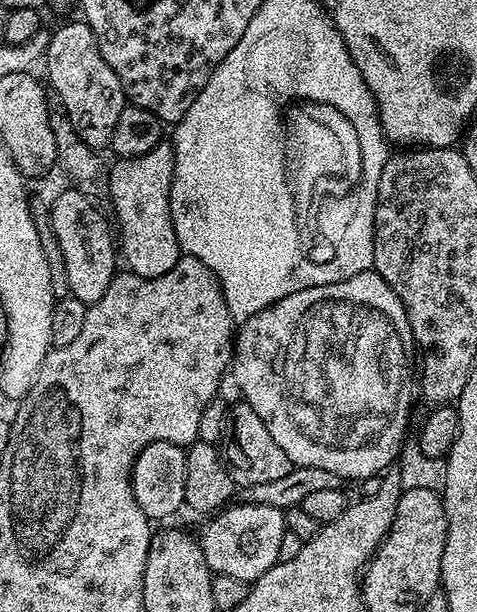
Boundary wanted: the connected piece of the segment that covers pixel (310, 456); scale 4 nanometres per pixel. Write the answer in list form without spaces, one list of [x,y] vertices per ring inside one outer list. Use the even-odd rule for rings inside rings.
[[[374,271],[357,273],[357,277],[349,277],[345,281],[333,281],[329,285],[301,287],[297,293],[289,297],[281,297],[273,305],[261,309],[253,317],[242,320],[240,329],[233,339],[233,358],[230,370],[237,377],[237,385],[241,385],[242,402],[248,403],[265,421],[265,429],[269,429],[269,437],[281,445],[285,457],[289,457],[292,465],[325,469],[325,473],[333,473],[345,481],[360,481],[365,478],[382,476],[388,467],[396,462],[399,450],[403,447],[403,438],[407,435],[407,418],[411,415],[411,402],[417,399],[417,348],[411,326],[407,320],[405,309],[398,297],[389,297],[389,285]]]

